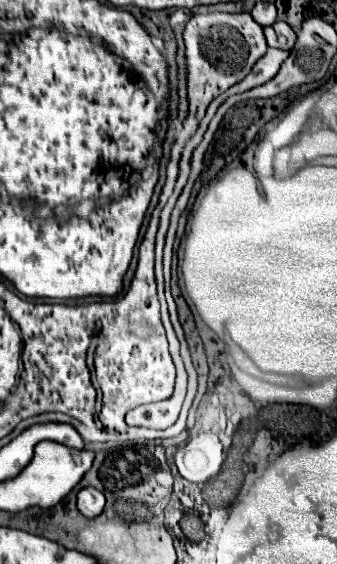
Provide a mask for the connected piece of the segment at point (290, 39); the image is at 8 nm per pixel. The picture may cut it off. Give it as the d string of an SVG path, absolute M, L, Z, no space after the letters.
M278 20L272 26L264 28L264 36L270 48L278 48L278 50L292 50L294 42L296 42L296 34L292 30L290 24Z

